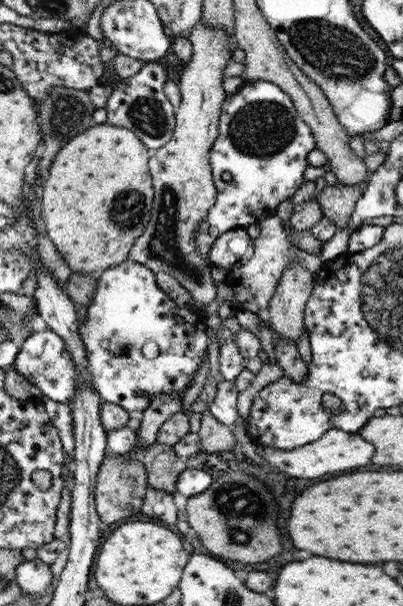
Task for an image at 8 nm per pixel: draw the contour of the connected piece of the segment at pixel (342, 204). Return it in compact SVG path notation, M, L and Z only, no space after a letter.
M340 182L327 184L317 196L316 202L324 216L332 219L338 232L348 225L355 203L360 199L362 190L357 186L346 186Z

